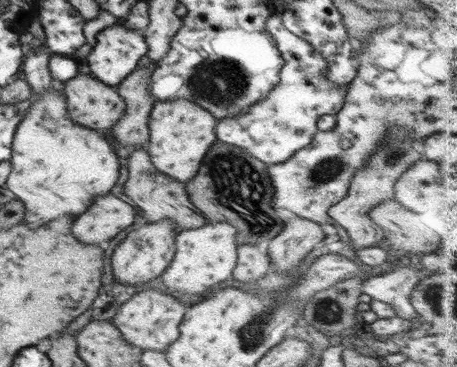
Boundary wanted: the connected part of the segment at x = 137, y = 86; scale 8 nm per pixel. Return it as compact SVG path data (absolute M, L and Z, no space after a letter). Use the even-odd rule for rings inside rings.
M154 63L136 67L118 85L120 97L126 101L126 110L112 129L112 137L124 148L146 148L149 144L148 122L155 98L150 93Z

